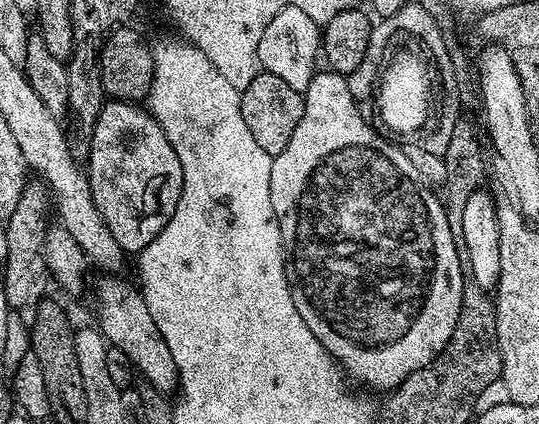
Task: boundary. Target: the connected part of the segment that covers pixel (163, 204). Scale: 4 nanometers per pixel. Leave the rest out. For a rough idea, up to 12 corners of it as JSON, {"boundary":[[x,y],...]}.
{"boundary":[[103,101],[84,169],[108,232],[141,254],[184,168],[149,109]]}

